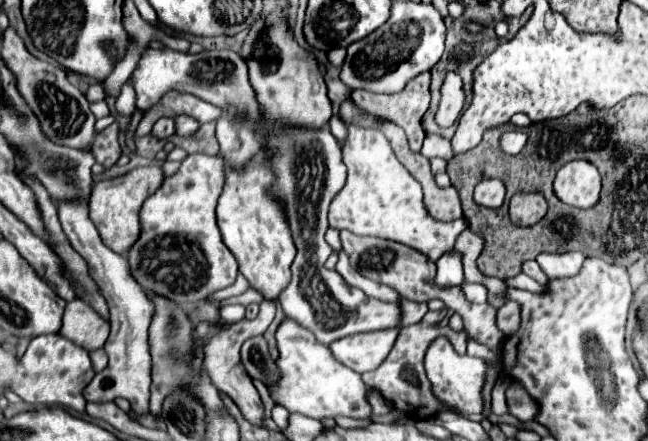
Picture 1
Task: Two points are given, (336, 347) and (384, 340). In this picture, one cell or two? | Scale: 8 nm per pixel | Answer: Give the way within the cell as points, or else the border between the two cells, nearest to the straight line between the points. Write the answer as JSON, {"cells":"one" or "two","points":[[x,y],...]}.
{"cells":"one","points":[[383,341]]}

